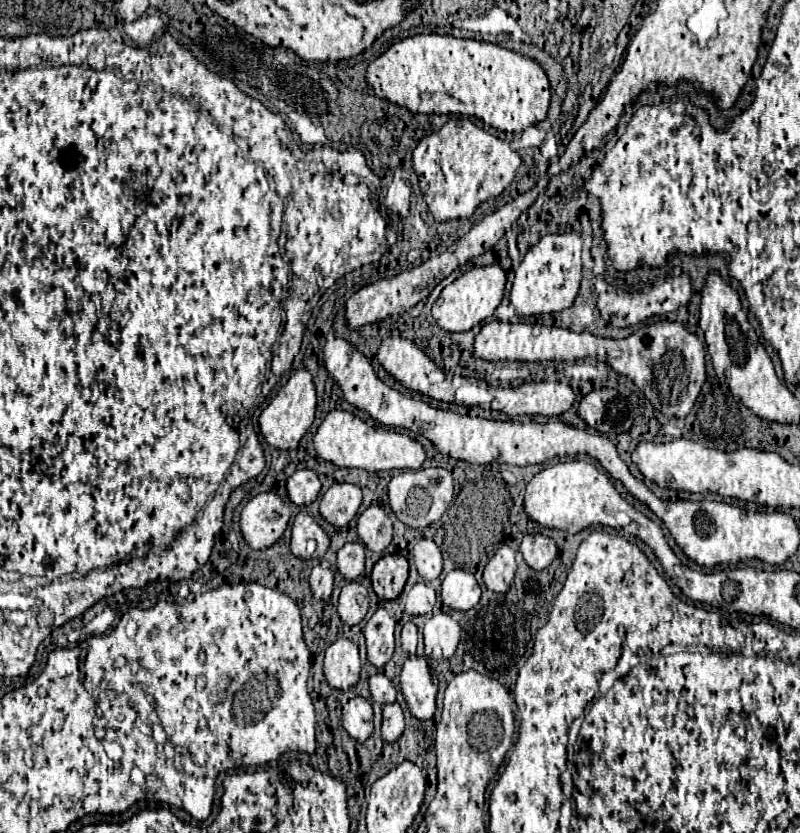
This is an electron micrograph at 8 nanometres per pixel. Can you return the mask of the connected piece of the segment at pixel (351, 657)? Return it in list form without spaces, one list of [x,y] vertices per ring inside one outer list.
[[[338,639],[326,649],[324,657],[324,677],[330,687],[346,691],[354,687],[360,679],[360,657],[358,647],[348,639]]]

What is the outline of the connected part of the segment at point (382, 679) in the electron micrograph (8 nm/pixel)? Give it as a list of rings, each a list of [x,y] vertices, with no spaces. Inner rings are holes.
[[[376,673],[370,677],[370,693],[372,693],[372,701],[380,705],[388,705],[396,701],[396,689],[392,681],[382,673]]]

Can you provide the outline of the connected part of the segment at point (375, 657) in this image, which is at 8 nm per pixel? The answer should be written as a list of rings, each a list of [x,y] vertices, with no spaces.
[[[378,609],[364,627],[368,661],[374,667],[382,667],[390,661],[394,653],[394,619],[386,609]]]

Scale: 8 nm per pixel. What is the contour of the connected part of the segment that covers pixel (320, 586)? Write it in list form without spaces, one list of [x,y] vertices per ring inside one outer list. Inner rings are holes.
[[[318,563],[312,573],[310,573],[310,589],[314,593],[316,601],[326,601],[332,595],[332,585],[334,585],[334,573],[326,563]]]

